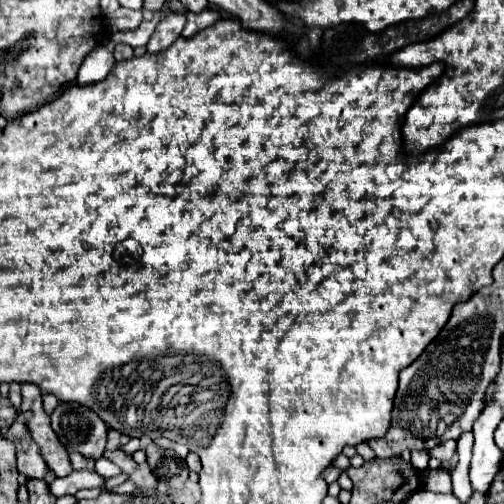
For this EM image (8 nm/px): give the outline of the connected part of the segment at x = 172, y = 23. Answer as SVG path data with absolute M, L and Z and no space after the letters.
M170 13L168 17L164 17L158 25L156 25L156 31L154 35L150 37L148 41L148 53L158 53L166 47L170 47L182 33L186 25L186 15L180 15L180 13Z

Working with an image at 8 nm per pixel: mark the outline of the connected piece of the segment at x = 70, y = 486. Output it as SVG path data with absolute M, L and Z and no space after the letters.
M72 471L66 477L56 479L50 485L50 491L60 497L60 495L76 495L80 489L102 489L104 487L104 477L98 475L96 471Z

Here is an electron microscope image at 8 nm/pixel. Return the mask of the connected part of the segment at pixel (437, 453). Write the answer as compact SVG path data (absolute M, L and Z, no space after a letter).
M456 441L440 443L438 447L434 447L434 449L430 451L430 455L432 455L432 457L438 457L440 461L450 461L454 453L456 453Z

